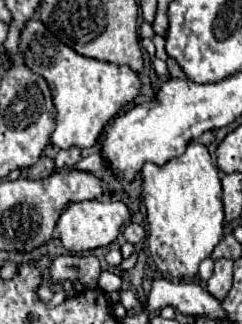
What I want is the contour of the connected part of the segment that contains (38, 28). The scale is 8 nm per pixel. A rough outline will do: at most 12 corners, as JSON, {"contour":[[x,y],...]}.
{"contour":[[39,19],[19,51],[57,111],[51,143],[93,147],[133,101],[127,65],[81,57]]}

